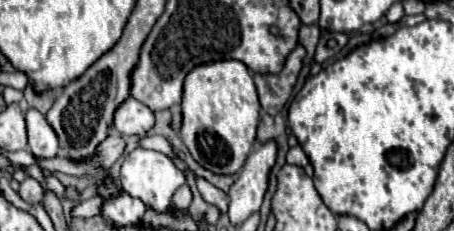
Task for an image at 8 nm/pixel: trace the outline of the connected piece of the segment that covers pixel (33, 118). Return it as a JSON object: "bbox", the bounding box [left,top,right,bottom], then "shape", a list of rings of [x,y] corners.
{"bbox":[26,110,60,160],"shape":[[[28,110],[26,126],[28,126],[28,146],[38,160],[58,156],[58,148],[60,148],[58,138],[38,110]]]}

